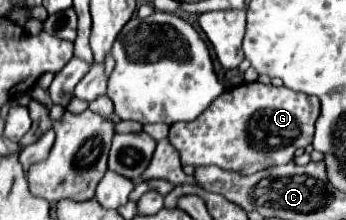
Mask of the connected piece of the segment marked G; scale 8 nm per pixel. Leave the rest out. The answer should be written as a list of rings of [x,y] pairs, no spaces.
[[[248,82],[224,90],[196,120],[170,126],[170,142],[182,156],[182,164],[220,166],[244,176],[262,168],[280,166],[294,158],[296,148],[306,148],[314,138],[314,122],[320,116],[316,96],[284,86]]]

